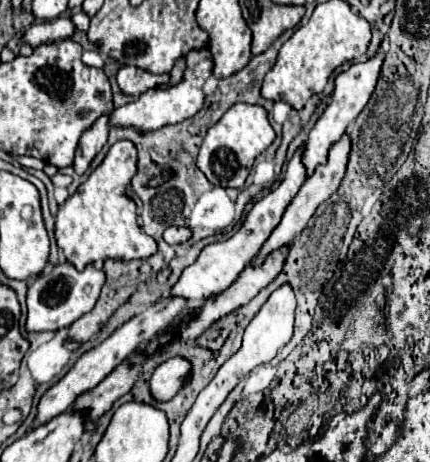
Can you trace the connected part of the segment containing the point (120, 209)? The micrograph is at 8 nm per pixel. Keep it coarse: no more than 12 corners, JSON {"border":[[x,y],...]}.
{"border":[[110,146],[60,206],[56,242],[78,270],[148,258],[128,196],[138,150]]}

